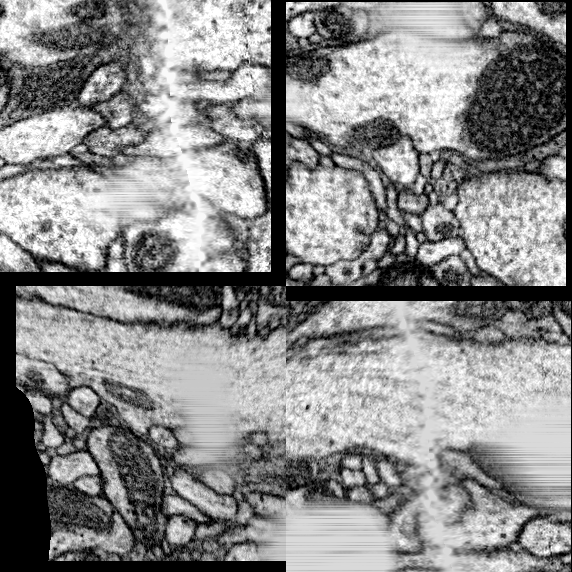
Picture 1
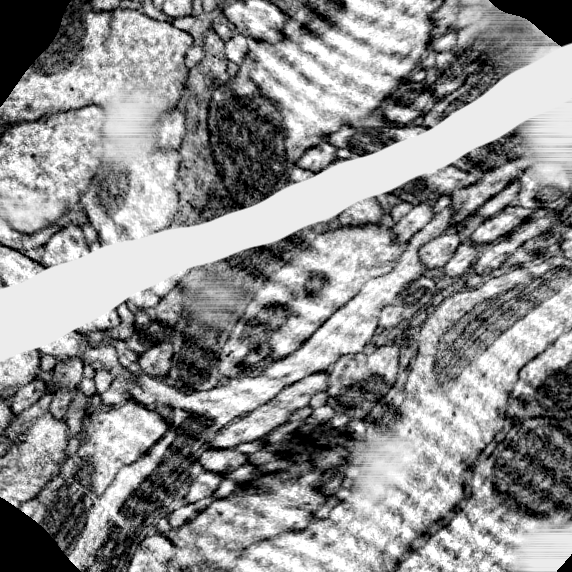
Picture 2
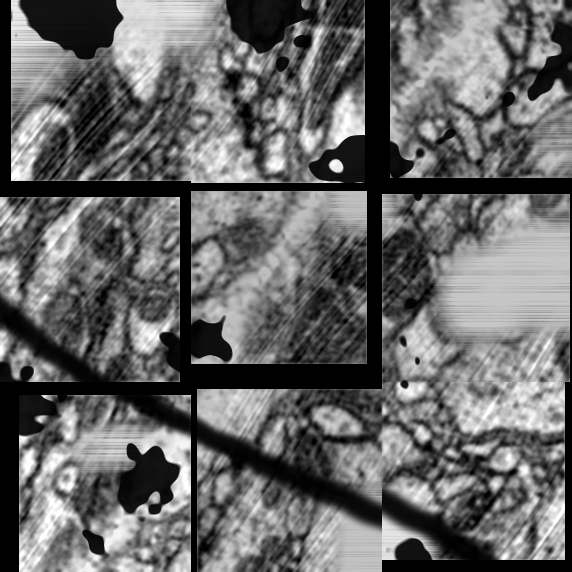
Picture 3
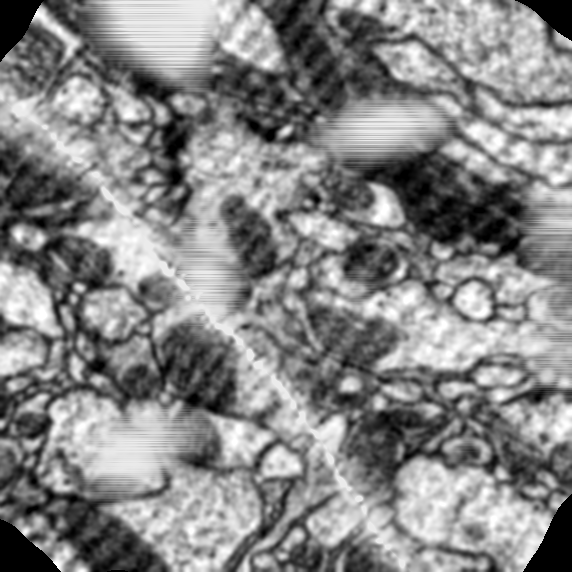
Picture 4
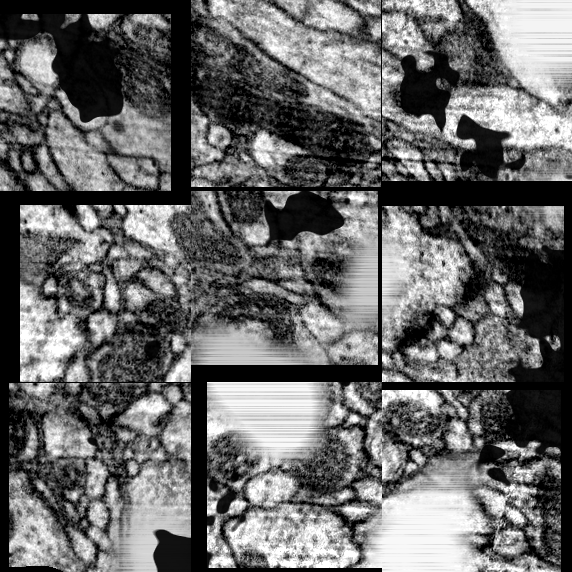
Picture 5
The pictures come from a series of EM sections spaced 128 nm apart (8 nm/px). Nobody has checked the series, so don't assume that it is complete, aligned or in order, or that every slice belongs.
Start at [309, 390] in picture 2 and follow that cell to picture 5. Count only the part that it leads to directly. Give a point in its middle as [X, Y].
[281, 195]

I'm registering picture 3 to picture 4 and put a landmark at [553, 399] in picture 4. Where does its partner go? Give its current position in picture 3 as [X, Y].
[222, 532]

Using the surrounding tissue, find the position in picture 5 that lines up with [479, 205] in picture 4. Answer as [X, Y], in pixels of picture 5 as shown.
[232, 80]

